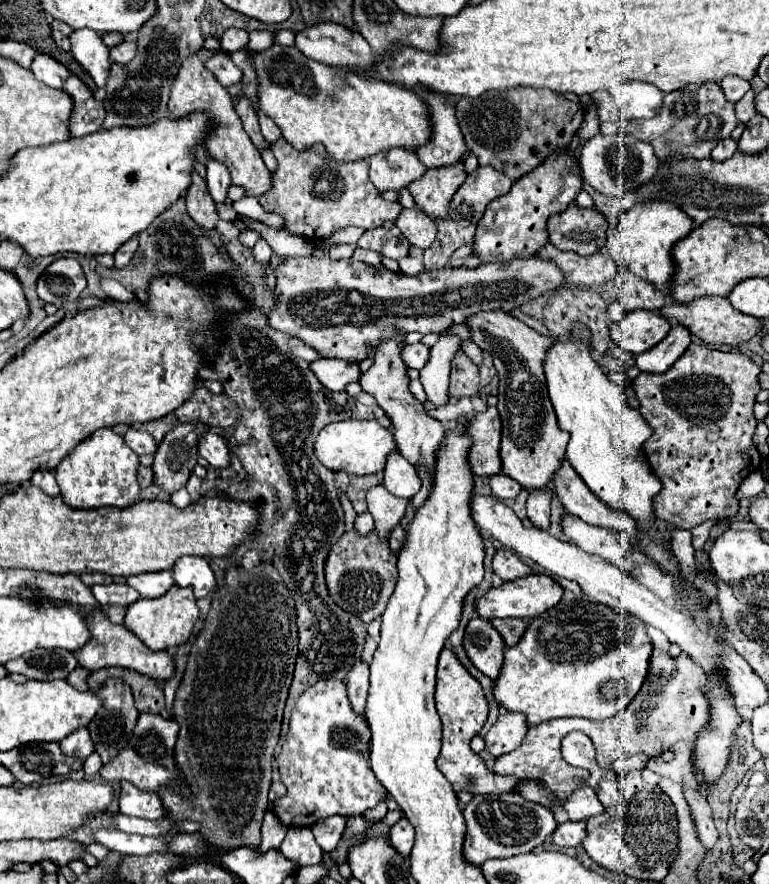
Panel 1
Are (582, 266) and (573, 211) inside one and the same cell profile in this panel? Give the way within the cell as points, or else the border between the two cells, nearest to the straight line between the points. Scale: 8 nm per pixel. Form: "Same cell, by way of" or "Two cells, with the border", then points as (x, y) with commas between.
Two cells, with the border (549, 242), (553, 243), (558, 249), (561, 249), (562, 251), (574, 251), (583, 256), (593, 255), (594, 253), (605, 251)

